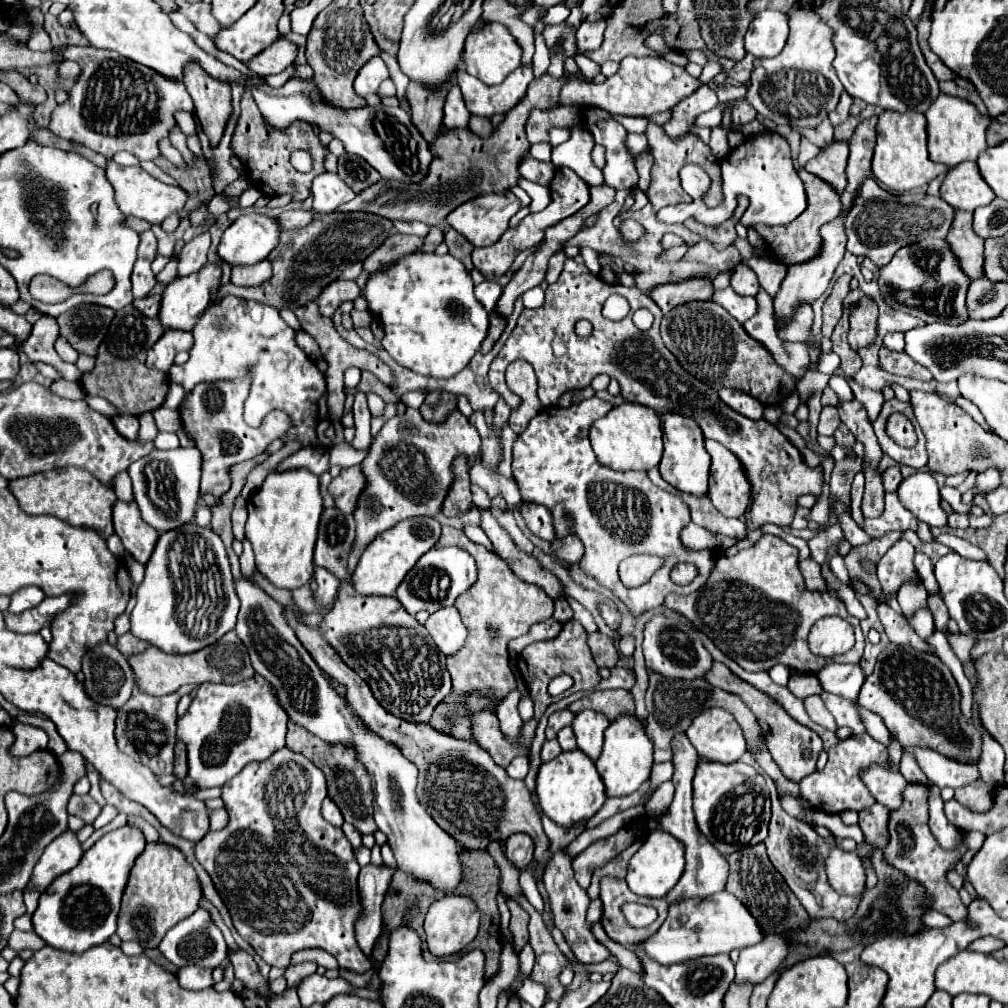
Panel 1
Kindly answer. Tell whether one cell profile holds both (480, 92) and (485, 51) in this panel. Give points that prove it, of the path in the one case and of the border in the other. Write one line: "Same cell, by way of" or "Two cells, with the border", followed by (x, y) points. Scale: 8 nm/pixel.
Two cells, with the border (463, 68), (470, 75), (477, 77), (480, 81), (490, 86), (503, 83), (506, 77), (521, 65)

